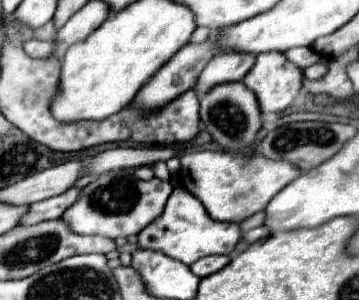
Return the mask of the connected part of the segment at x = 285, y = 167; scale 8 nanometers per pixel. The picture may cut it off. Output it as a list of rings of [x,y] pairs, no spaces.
[[[191,152],[181,156],[179,184],[187,188],[193,196],[197,196],[211,218],[219,222],[241,222],[253,216],[259,210],[265,210],[269,200],[283,190],[291,180],[295,180],[301,172],[295,170],[289,162],[269,162],[263,154],[255,152],[251,156],[241,154],[225,154],[225,152]]]

